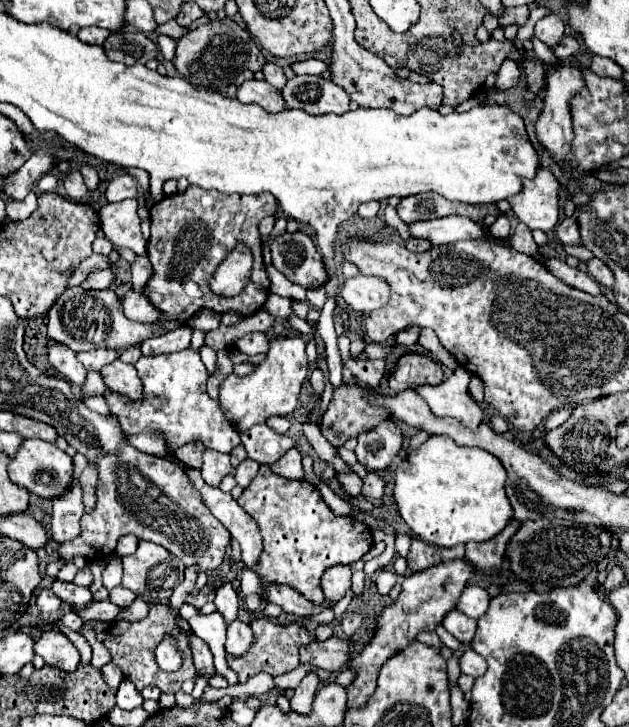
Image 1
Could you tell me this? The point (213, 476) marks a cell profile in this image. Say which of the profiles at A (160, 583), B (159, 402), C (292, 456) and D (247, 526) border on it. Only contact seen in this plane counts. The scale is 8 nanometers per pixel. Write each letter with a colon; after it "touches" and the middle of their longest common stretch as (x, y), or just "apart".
A: apart
B: touches (217, 450)
C: apart
D: touches (204, 481)

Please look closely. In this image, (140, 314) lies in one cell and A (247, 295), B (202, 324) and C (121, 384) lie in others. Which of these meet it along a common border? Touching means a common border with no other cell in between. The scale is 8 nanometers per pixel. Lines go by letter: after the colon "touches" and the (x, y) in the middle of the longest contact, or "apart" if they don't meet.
A: touches (152, 305)
B: apart
C: apart

